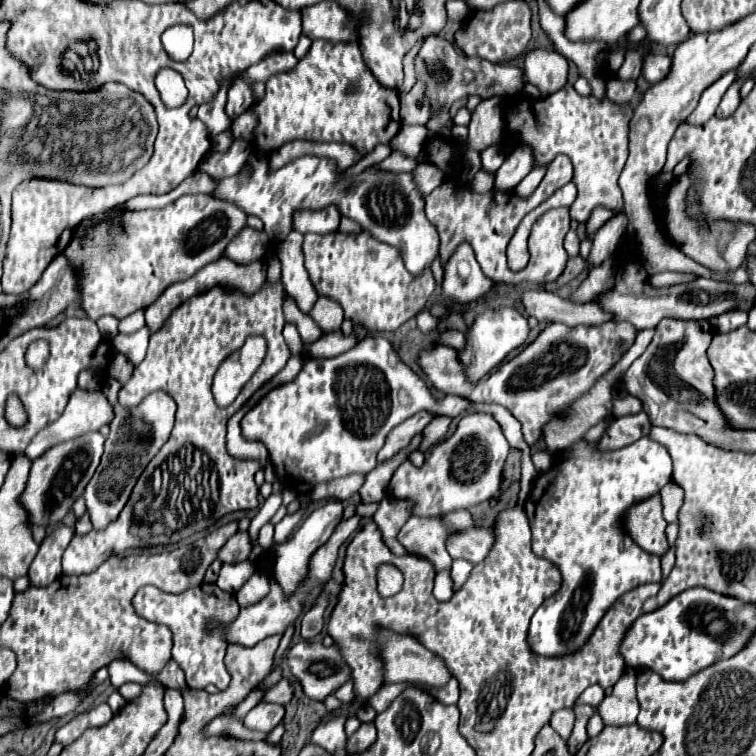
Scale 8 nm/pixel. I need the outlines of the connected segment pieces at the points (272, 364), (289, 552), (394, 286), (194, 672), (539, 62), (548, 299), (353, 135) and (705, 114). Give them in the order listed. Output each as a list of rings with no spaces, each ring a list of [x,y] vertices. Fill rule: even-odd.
[[[266,281],[260,291],[252,295],[246,295],[240,289],[214,287],[206,295],[190,297],[182,303],[164,327],[150,337],[144,361],[135,367],[130,380],[120,389],[120,401],[126,407],[134,407],[148,393],[166,391],[178,405],[176,425],[166,445],[140,475],[120,517],[102,531],[92,529],[90,533],[76,535],[70,541],[70,547],[62,557],[64,575],[92,573],[112,553],[122,553],[132,547],[170,545],[208,529],[226,513],[258,507],[254,473],[262,465],[260,461],[246,461],[228,455],[226,423],[290,359],[290,351],[280,331],[286,325],[282,311],[286,297],[288,293],[282,281]],[[250,335],[264,335],[264,339],[268,339],[268,357],[248,385],[244,385],[236,401],[230,407],[220,409],[212,397],[214,373],[218,365],[232,351],[240,349]]]
[[[328,501],[326,505],[318,507],[302,525],[300,529],[292,535],[292,539],[288,539],[286,543],[274,545],[272,547],[272,575],[278,581],[278,585],[282,587],[282,591],[286,593],[286,597],[290,597],[292,593],[296,593],[296,589],[306,581],[308,575],[308,563],[310,563],[310,555],[314,553],[314,549],[322,547],[324,541],[328,541],[328,537],[332,535],[332,531],[336,529],[336,525],[342,519],[342,503],[340,501]]]
[[[310,233],[304,235],[302,253],[316,293],[338,301],[344,309],[344,317],[368,331],[396,331],[426,307],[436,287],[430,269],[420,275],[408,273],[398,249],[376,241],[368,233]]]
[[[202,583],[200,587],[188,589],[180,595],[160,593],[155,586],[142,587],[132,599],[132,604],[138,615],[166,625],[172,629],[172,659],[180,665],[180,669],[186,675],[186,683],[190,689],[204,689],[208,685],[216,685],[220,691],[224,691],[230,683],[230,675],[224,665],[226,655],[226,643],[218,631],[206,631],[206,625],[210,621],[230,623],[230,619],[236,617],[236,611],[240,609],[236,603],[236,597],[230,593],[222,593],[216,585]]]
[[[532,49],[524,57],[524,77],[540,89],[542,95],[550,95],[568,81],[568,61],[548,49]]]
[[[524,291],[522,305],[526,313],[536,317],[540,323],[564,323],[576,327],[576,325],[602,325],[614,319],[614,315],[602,309],[598,301],[572,303],[548,291]]]
[[[314,41],[306,57],[300,59],[294,69],[274,75],[266,82],[264,99],[248,109],[254,111],[258,119],[254,147],[268,153],[288,141],[308,139],[318,143],[350,143],[366,155],[378,143],[388,143],[400,131],[400,103],[394,95],[398,95],[394,89],[380,89],[380,85],[376,85],[358,43],[334,45],[328,41]],[[350,83],[357,85],[353,93],[348,92]],[[388,101],[396,101],[396,119],[392,119]]]
[[[728,71],[720,79],[716,79],[710,87],[706,87],[704,93],[702,93],[702,97],[700,97],[700,101],[698,101],[698,107],[692,111],[692,115],[688,117],[688,121],[694,123],[694,125],[706,123],[716,113],[722,95],[726,93],[728,85],[734,83],[734,79],[736,79],[736,71]]]

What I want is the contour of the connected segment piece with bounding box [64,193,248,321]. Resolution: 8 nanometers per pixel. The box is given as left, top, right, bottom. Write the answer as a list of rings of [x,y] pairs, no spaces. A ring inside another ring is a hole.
[[[182,195],[172,205],[162,209],[128,211],[118,217],[116,223],[98,223],[84,237],[74,237],[64,249],[68,265],[78,277],[80,307],[86,317],[96,321],[104,315],[124,319],[138,309],[152,305],[166,287],[190,279],[204,265],[222,257],[226,245],[246,227],[248,213],[244,213],[232,201],[214,201],[210,195]]]

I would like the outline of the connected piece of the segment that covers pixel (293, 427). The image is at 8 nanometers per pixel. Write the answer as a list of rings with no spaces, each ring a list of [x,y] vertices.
[[[370,335],[356,343],[354,349],[326,359],[306,359],[302,373],[294,383],[270,391],[242,419],[242,435],[266,443],[280,485],[294,495],[306,495],[314,485],[352,473],[370,473],[386,433],[418,411],[456,417],[466,407],[490,411],[502,425],[508,443],[514,449],[528,451],[520,423],[500,405],[476,405],[464,397],[434,399],[426,383],[406,367],[394,347],[382,335]]]

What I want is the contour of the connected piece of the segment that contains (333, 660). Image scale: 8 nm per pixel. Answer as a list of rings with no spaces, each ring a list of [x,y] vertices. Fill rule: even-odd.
[[[302,641],[292,647],[288,651],[288,665],[300,679],[304,693],[316,701],[334,695],[352,673],[338,647],[324,647],[316,641]]]

